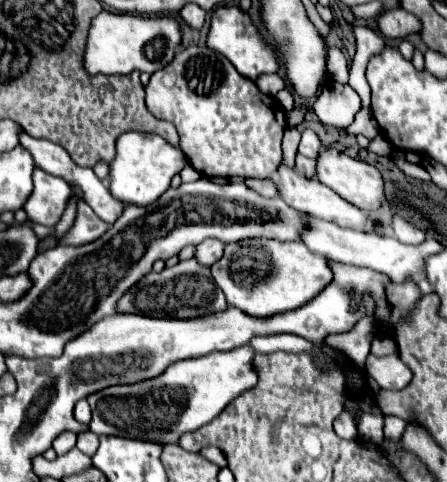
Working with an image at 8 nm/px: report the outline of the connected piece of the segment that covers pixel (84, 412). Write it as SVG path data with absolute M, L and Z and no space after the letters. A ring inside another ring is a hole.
M78 400L74 406L74 416L80 424L88 424L90 422L90 406L86 400Z

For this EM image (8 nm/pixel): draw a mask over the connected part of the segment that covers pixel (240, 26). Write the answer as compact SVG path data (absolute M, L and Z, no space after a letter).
M220 6L214 10L212 20L210 20L210 32L208 32L208 48L222 52L234 64L234 68L252 82L256 82L260 74L278 72L282 64L276 48L270 42L266 42L266 38L254 26L252 18L238 6Z

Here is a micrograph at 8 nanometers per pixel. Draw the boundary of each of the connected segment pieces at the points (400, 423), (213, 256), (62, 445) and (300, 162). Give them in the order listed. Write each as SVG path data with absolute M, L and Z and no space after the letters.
M386 416L386 428L384 428L384 436L392 438L392 440L398 440L402 438L402 432L404 432L404 420L400 418L394 418L394 416Z
M208 238L208 240L204 240L202 244L198 244L198 248L196 248L196 260L200 260L202 264L214 264L216 260L220 260L222 258L222 254L224 254L224 242L222 240L218 240L218 238Z
M64 432L64 434L60 434L56 440L54 440L54 450L56 450L56 454L58 456L62 456L62 454L66 454L70 448L74 448L76 446L76 434L74 432Z
M296 154L296 170L308 178L314 178L314 170L316 170L316 162L302 156L302 154Z

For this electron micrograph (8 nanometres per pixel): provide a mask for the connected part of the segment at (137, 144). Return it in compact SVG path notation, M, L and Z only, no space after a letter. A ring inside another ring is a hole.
M126 132L116 142L116 158L110 164L110 194L124 204L152 204L168 188L172 176L176 176L186 166L186 156L180 148L172 146L158 134L150 132Z

